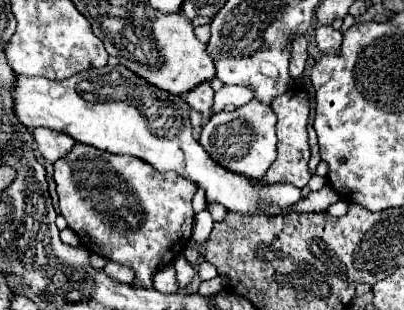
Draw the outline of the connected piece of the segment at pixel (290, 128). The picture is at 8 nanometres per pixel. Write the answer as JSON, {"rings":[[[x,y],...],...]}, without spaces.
{"rings":[[[291,88],[287,96],[279,96],[275,104],[271,104],[273,112],[277,114],[277,160],[269,166],[265,180],[287,180],[299,188],[303,188],[311,180],[309,170],[309,144],[307,144],[307,120],[309,120],[309,102],[305,98],[305,92],[299,88]]]}

